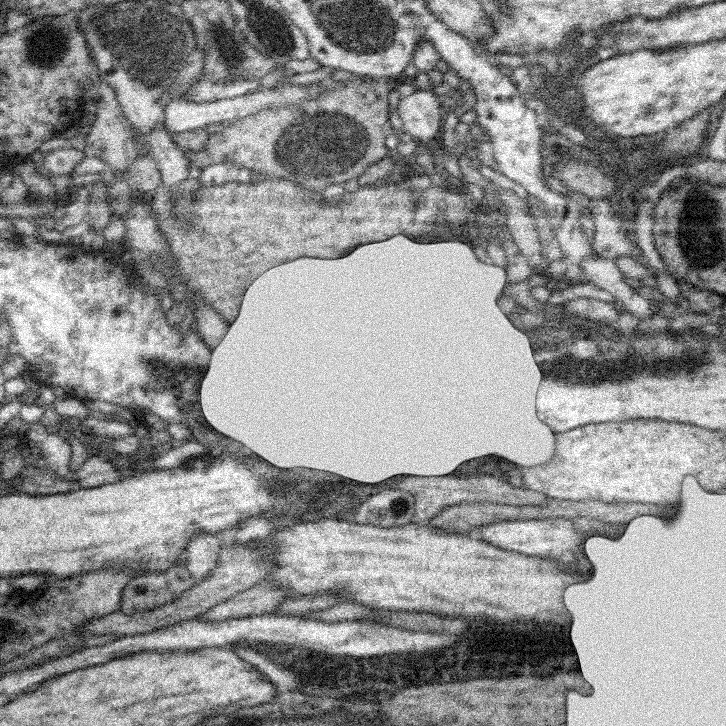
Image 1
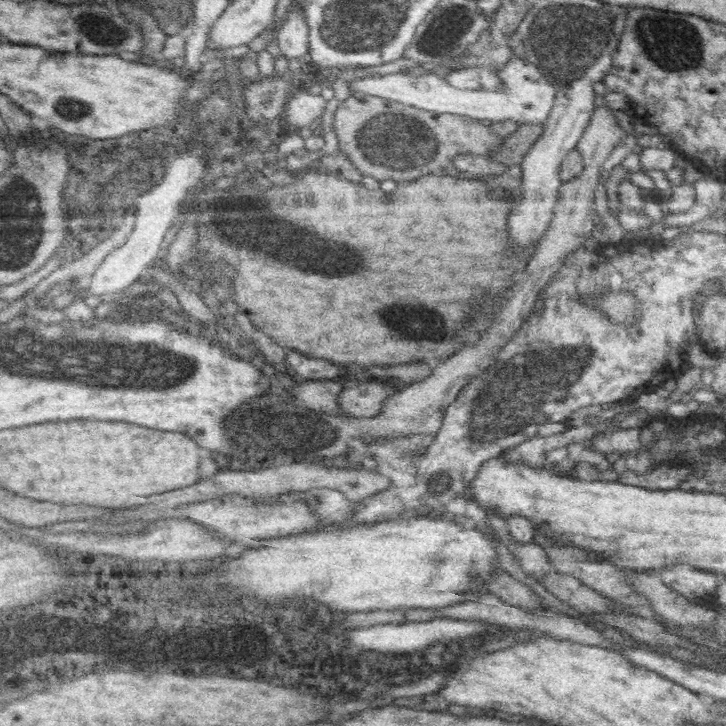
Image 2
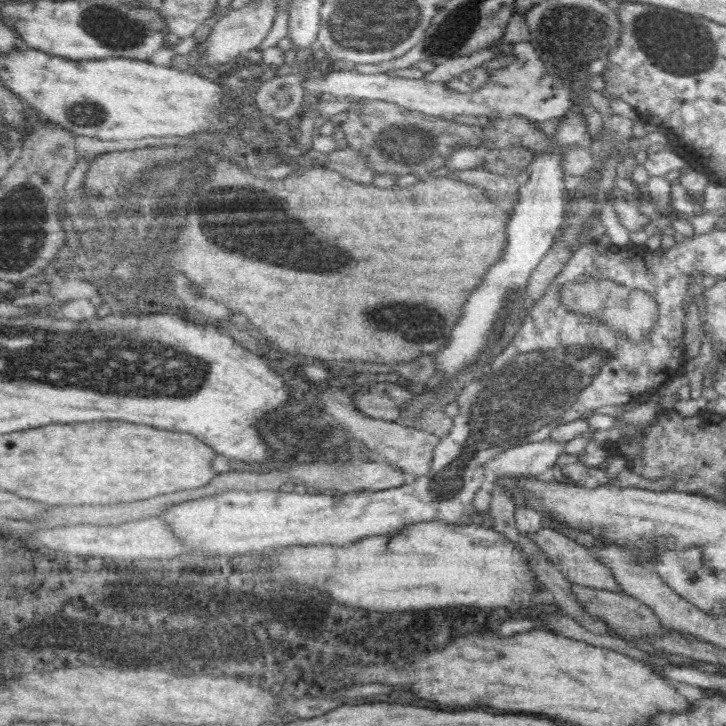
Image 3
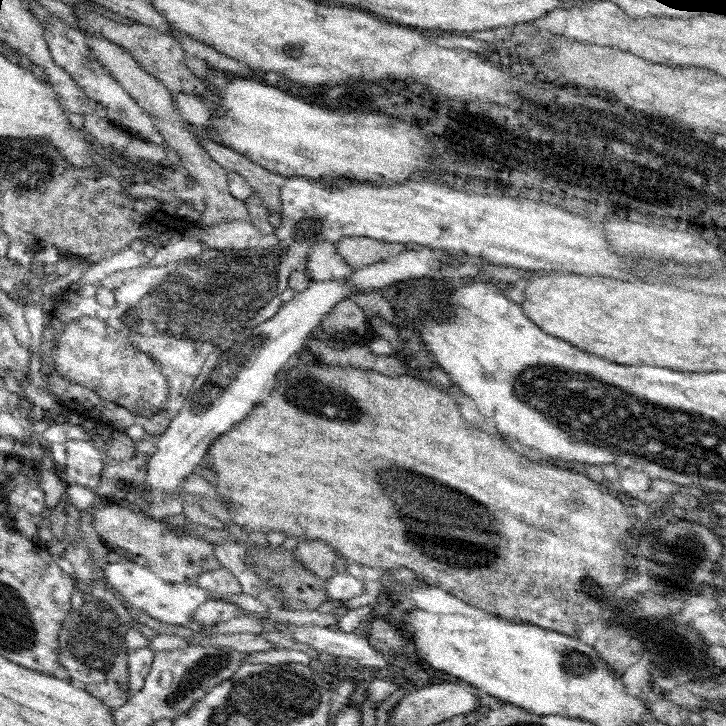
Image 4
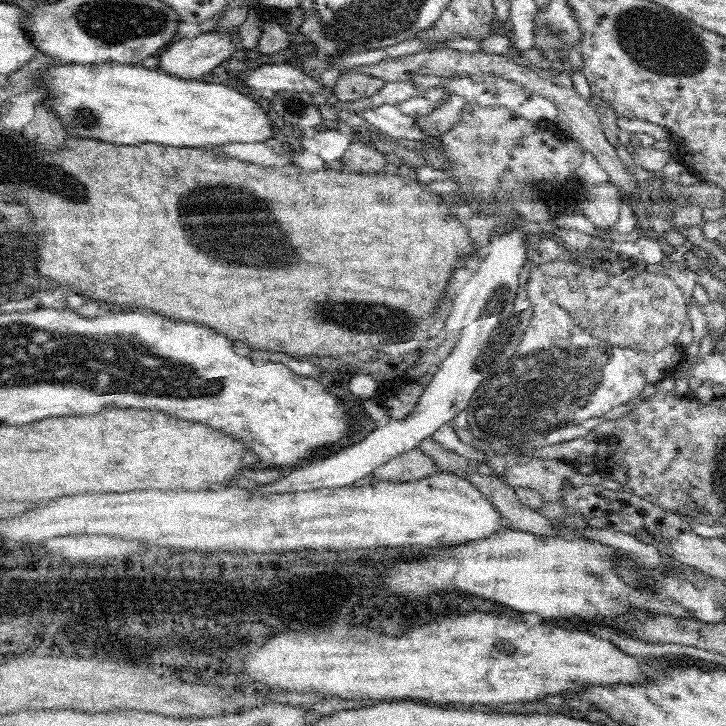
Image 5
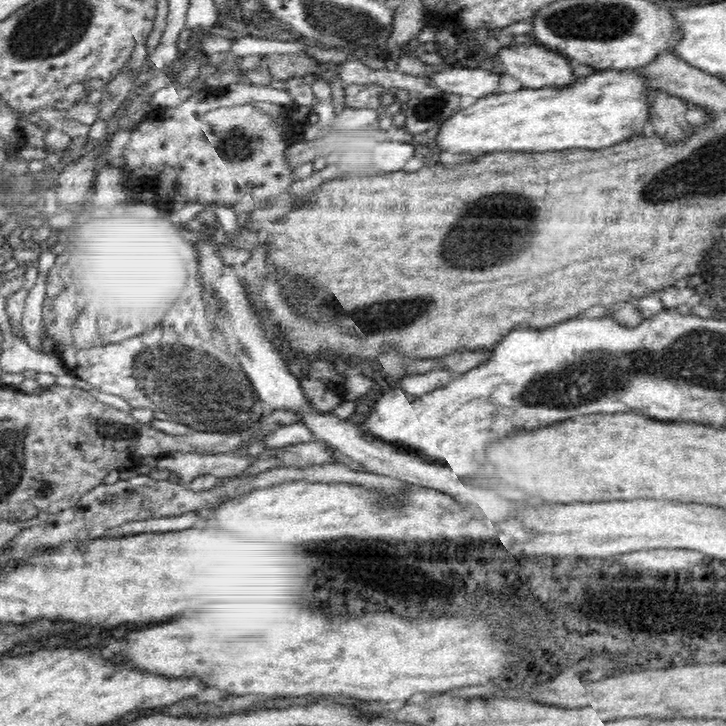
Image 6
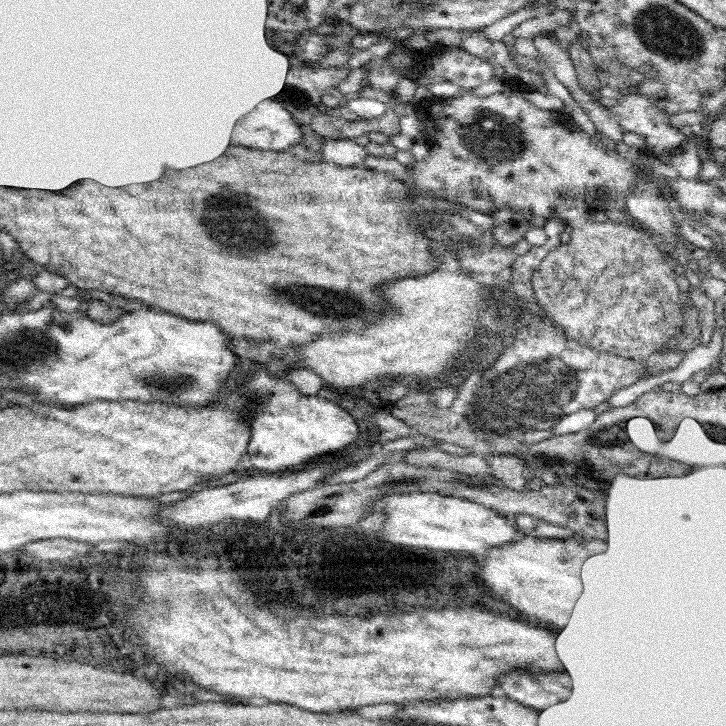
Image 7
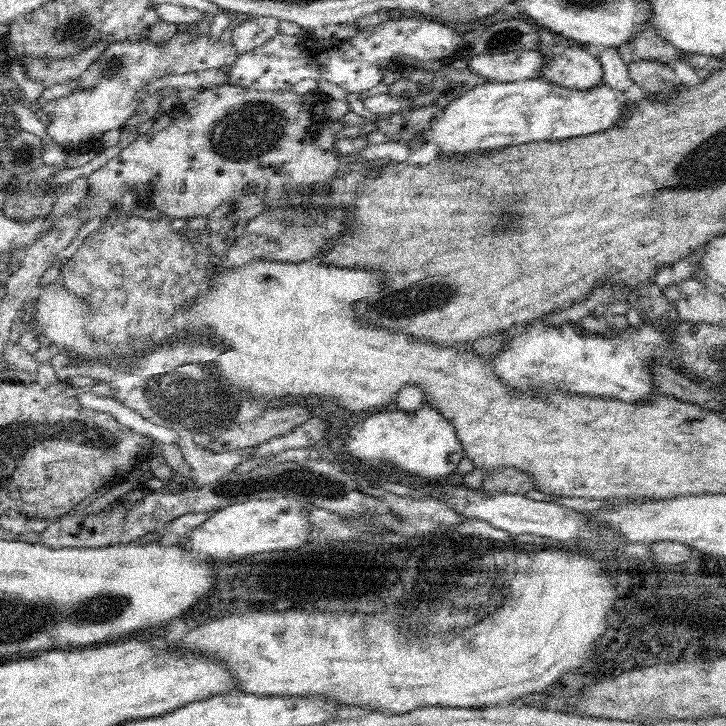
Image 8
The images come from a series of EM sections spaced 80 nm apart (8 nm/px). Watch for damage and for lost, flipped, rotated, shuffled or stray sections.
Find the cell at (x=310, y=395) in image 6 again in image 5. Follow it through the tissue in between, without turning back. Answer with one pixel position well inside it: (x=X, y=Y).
(x=400, y=398)

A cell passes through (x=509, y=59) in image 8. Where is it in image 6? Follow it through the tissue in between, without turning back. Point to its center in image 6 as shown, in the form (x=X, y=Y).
(x=469, y=82)

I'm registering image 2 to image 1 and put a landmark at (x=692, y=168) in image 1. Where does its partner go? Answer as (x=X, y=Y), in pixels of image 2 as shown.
(x=25, y=166)

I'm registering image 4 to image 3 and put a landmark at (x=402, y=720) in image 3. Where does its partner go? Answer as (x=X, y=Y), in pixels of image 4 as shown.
(x=400, y=6)

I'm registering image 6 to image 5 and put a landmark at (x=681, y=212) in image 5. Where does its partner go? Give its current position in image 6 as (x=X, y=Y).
(x=27, y=201)

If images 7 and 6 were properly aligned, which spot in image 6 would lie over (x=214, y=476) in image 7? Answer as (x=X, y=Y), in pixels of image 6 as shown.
(x=517, y=484)

